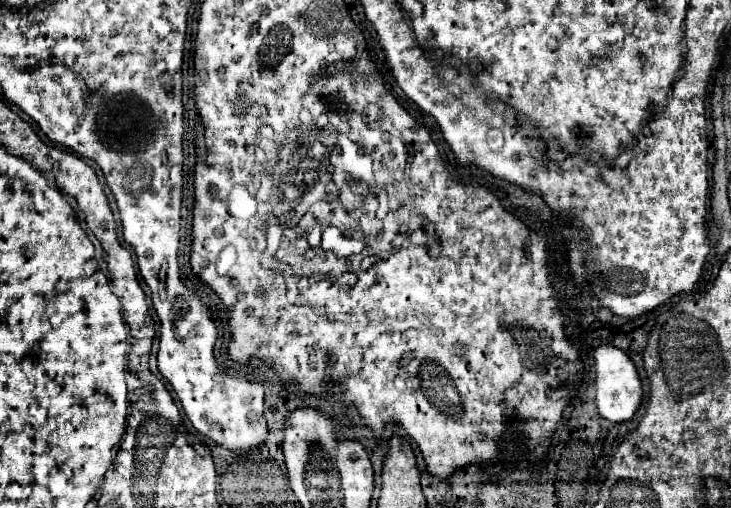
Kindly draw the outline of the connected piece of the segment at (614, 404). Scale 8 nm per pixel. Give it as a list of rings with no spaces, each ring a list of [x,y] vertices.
[[[599,345],[593,351],[595,357],[595,369],[597,369],[597,377],[595,377],[595,405],[601,417],[613,421],[613,423],[621,423],[621,421],[629,421],[635,411],[641,405],[641,381],[637,375],[635,365],[631,363],[631,359],[617,347],[613,345]]]

